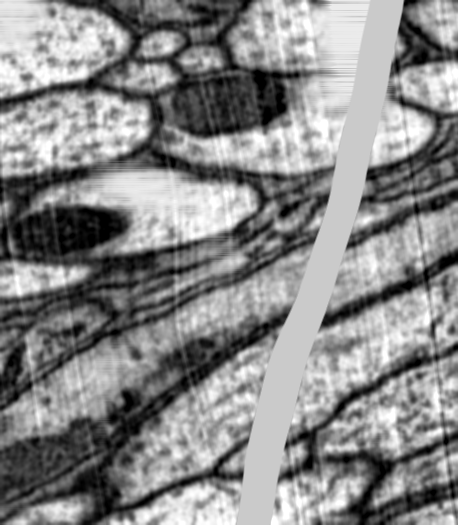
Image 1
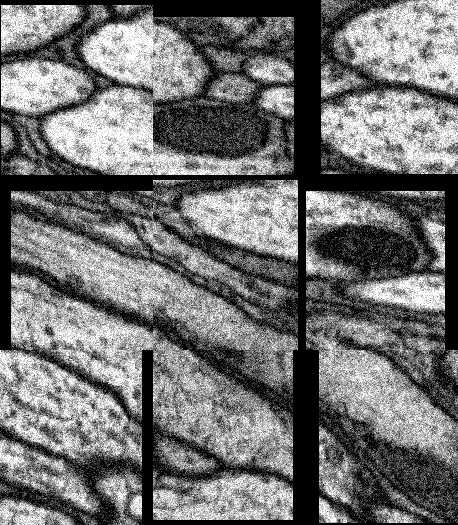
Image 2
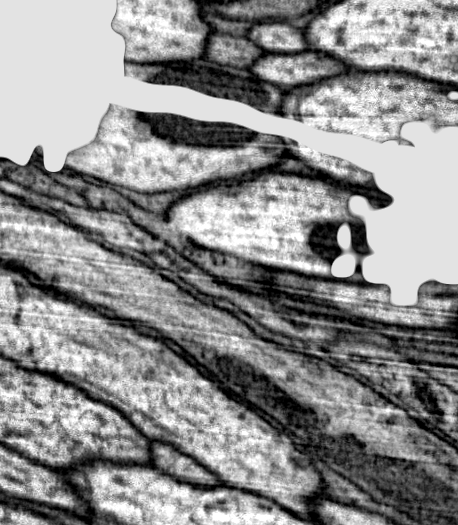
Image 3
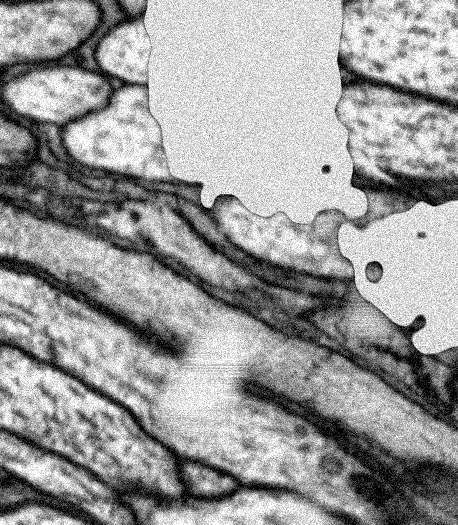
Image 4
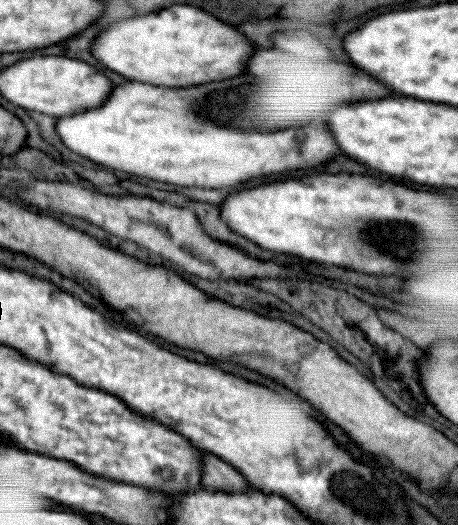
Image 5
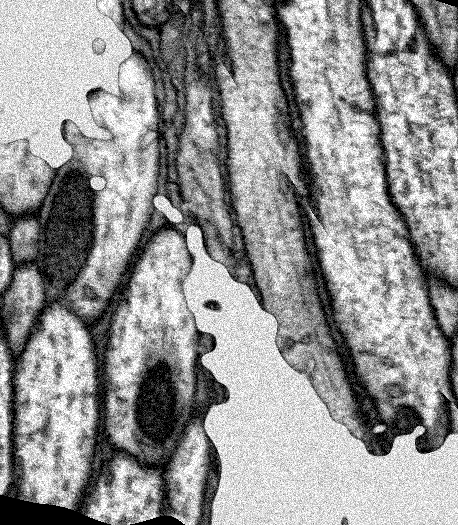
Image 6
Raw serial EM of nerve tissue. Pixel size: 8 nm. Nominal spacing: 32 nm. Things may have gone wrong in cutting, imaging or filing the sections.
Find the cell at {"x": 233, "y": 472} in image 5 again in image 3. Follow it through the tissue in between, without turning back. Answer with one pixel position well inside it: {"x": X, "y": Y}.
{"x": 183, "y": 468}

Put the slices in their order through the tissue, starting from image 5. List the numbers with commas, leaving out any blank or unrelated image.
5, 6, 4, 2, 1, 3

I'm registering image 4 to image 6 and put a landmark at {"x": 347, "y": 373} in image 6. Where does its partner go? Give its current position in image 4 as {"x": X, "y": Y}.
{"x": 328, "y": 419}

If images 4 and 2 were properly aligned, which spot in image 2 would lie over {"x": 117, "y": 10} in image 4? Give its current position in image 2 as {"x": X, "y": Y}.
{"x": 112, "y": 10}

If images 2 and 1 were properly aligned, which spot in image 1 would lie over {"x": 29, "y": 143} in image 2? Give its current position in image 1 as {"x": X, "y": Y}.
{"x": 442, "y": 143}

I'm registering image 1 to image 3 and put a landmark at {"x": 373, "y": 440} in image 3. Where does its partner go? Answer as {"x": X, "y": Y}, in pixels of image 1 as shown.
{"x": 57, "y": 418}

